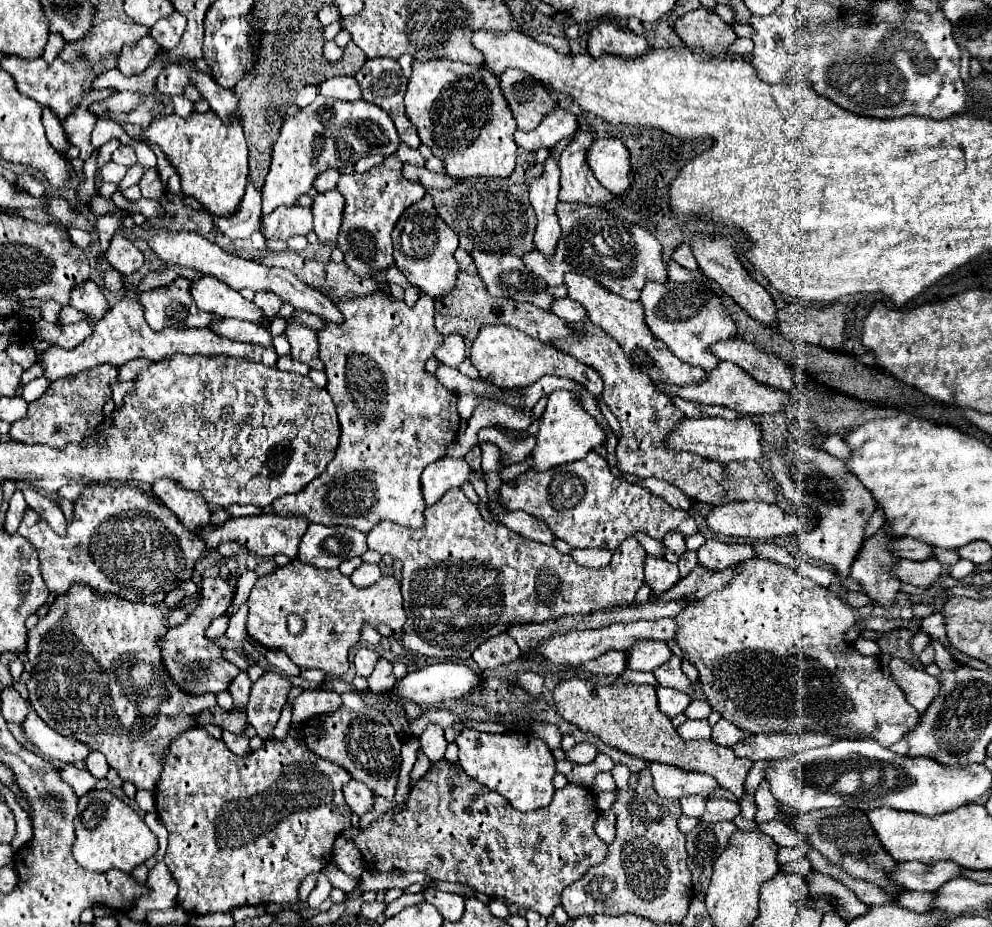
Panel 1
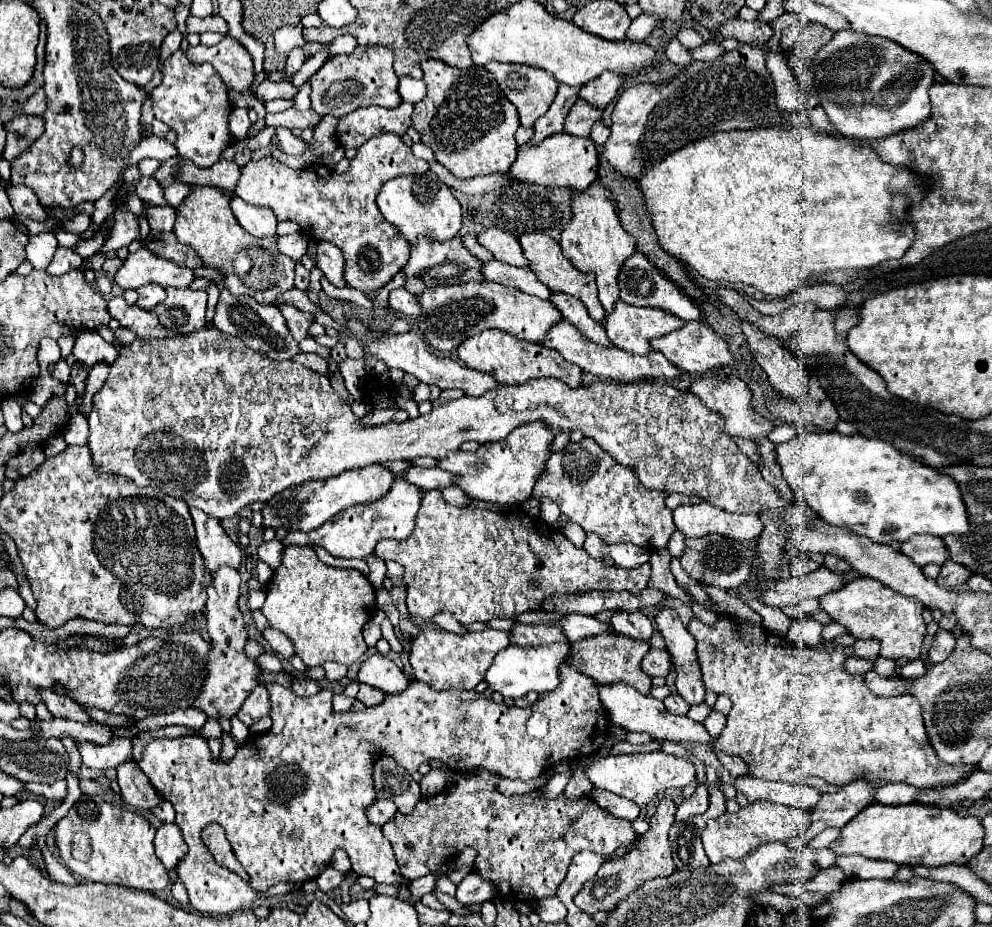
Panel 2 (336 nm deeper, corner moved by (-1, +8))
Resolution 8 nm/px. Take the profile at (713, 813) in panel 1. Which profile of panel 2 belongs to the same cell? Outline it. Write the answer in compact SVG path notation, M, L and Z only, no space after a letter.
M701 784L701 786L697 786L695 794L689 800L685 800L685 802L681 802L677 806L677 820L681 822L681 820L687 820L687 818L691 818L695 814L703 814L707 810L707 806L709 806L707 784Z

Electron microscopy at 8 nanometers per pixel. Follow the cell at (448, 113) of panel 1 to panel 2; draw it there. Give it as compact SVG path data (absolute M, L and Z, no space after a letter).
M433 58L421 62L421 70L427 94L415 104L411 122L421 134L421 142L433 150L437 162L457 178L507 172L517 156L515 132L519 128L519 118L493 74L481 66L459 70Z

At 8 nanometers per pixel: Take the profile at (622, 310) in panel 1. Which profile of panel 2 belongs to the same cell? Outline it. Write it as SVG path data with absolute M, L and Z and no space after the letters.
M541 232L521 234L521 236L519 236L519 242L521 242L523 252L525 252L527 260L529 260L529 268L541 278L541 282L543 282L545 286L549 286L549 288L555 290L555 292L565 292L565 294L571 294L571 296L579 298L579 300L585 304L585 308L587 308L587 312L589 312L589 316L591 316L593 320L605 322L605 316L607 316L607 314L605 314L605 308L601 306L601 302L599 302L599 298L597 298L597 286L595 286L595 282L593 282L593 274L581 274L581 272L563 256L561 246L559 246L553 238L549 238L547 234L541 234Z

